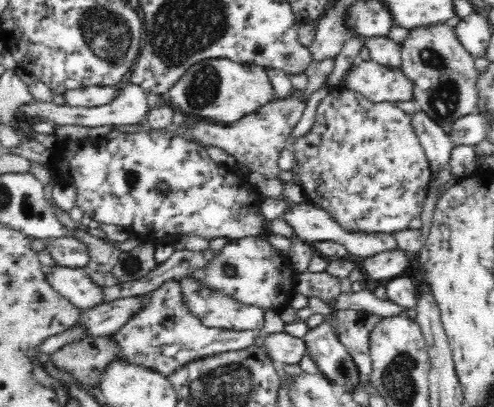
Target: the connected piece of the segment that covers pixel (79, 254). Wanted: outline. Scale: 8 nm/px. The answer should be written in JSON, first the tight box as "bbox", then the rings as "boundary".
{"bbox":[31,237,90,268],"boundary":[[[72,237],[31,239],[31,248],[38,254],[39,251],[48,251],[52,261],[57,265],[72,268],[85,268],[90,257],[84,243]]]}

